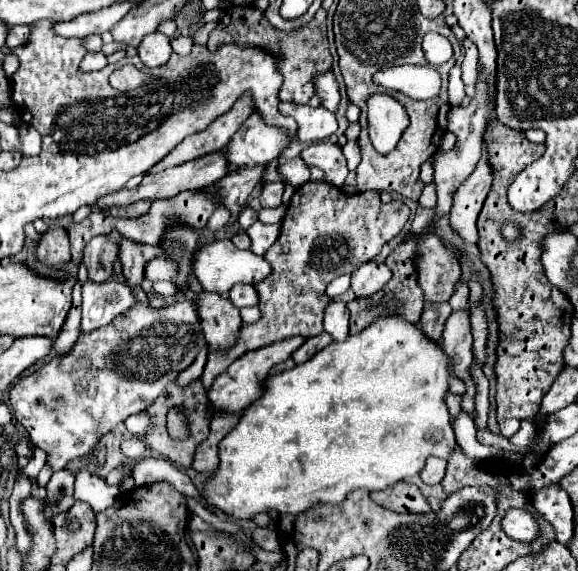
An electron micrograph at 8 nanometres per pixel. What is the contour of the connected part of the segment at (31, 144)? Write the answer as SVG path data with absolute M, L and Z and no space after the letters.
M32 125L20 127L20 139L22 139L23 156L36 156L40 154L42 150L42 135Z

